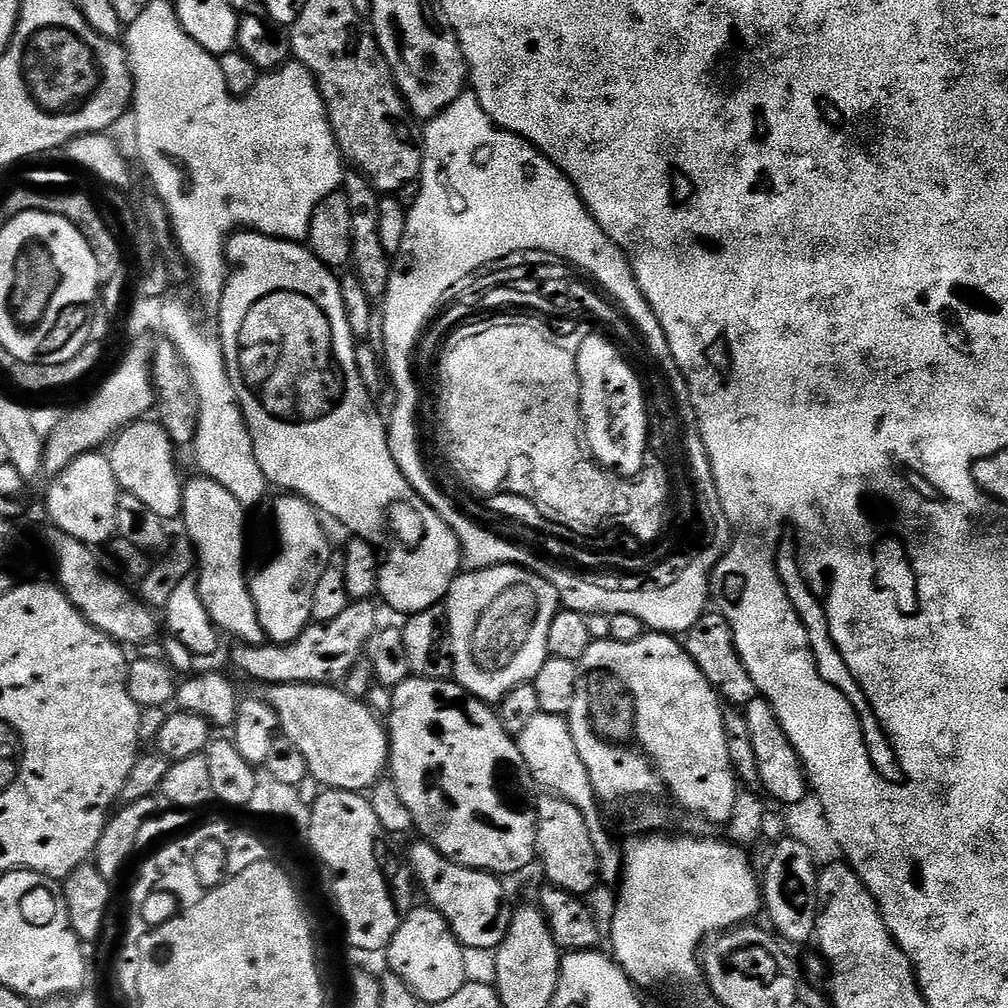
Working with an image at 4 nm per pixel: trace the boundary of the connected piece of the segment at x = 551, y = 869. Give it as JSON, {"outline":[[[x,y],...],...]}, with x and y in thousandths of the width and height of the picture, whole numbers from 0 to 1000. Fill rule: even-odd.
{"outline":[[[540,788],[532,799],[532,847],[534,857],[540,860],[540,869],[545,878],[576,891],[590,886],[595,877],[593,851],[589,835],[581,817],[581,812],[565,796],[551,788]]]}

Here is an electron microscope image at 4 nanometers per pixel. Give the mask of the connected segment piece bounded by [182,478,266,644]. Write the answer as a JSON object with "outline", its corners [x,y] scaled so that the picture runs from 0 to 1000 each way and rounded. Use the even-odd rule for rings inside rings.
{"outline":[[[197,474],[198,476],[186,477],[183,480],[183,507],[181,509],[181,517],[187,523],[187,528],[185,528],[186,535],[190,537],[190,543],[192,545],[192,556],[196,561],[196,567],[198,563],[198,575],[196,574],[196,582],[198,584],[198,596],[202,598],[203,605],[208,609],[208,613],[214,618],[215,624],[219,628],[225,629],[227,627],[230,631],[235,631],[235,636],[238,639],[260,639],[263,638],[264,632],[260,621],[256,617],[256,611],[254,609],[254,602],[250,597],[250,591],[246,588],[246,577],[244,574],[244,563],[242,567],[242,512],[244,512],[244,505],[238,501],[233,494],[228,491],[225,486],[219,482],[216,478],[205,474]]]}

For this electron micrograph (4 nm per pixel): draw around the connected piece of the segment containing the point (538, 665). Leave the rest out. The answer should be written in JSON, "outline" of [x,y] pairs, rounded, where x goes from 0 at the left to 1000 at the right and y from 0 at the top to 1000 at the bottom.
{"outline":[[[492,560],[486,563],[476,563],[472,566],[460,565],[443,582],[442,599],[444,595],[444,607],[442,606],[442,622],[446,636],[448,671],[452,678],[457,679],[466,689],[473,690],[481,696],[495,696],[499,694],[502,688],[506,688],[506,685],[510,685],[519,679],[527,679],[531,675],[534,665],[538,665],[538,661],[544,656],[544,629],[546,617],[552,612],[554,606],[554,589],[546,579],[544,581],[538,572],[523,567],[522,563],[511,560]]]}

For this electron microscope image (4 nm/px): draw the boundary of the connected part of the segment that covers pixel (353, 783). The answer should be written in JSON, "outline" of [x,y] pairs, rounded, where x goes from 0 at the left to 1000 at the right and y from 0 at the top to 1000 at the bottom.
{"outline":[[[275,679],[265,684],[264,694],[273,702],[281,733],[292,736],[300,752],[304,752],[306,769],[321,778],[322,783],[364,787],[382,769],[387,758],[385,727],[378,711],[360,693],[346,690],[341,685],[324,679]]]}

